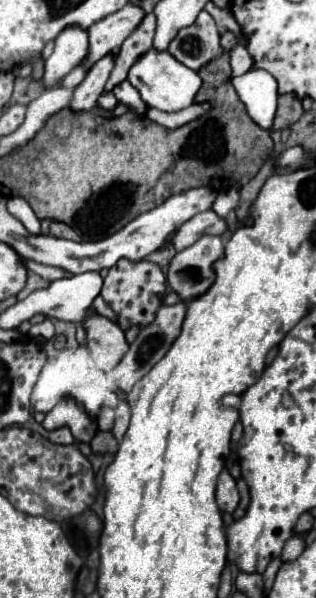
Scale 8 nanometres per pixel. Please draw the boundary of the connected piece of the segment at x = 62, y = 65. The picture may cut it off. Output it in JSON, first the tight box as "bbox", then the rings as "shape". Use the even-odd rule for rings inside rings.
{"bbox":[41,27,85,87],"shape":[[[67,27],[55,39],[55,51],[45,61],[41,83],[45,87],[57,85],[81,59],[85,57],[85,31],[79,27]]]}

